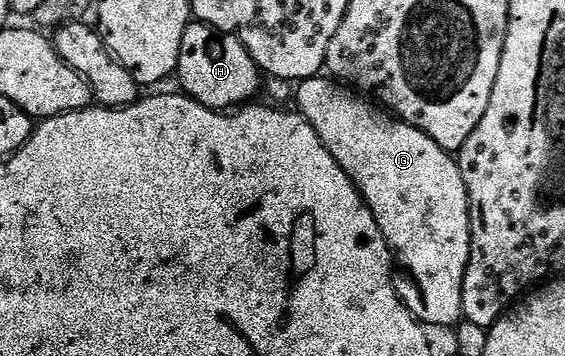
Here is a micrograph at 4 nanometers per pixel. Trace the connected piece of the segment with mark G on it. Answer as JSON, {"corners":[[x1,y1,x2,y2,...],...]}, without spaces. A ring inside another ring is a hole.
{"corners":[[330,77,304,79,298,87,299,92,295,95,299,102,298,114,313,125,333,161,337,161,337,165,341,165,344,173,354,181,385,241,391,246,394,262,398,266,400,263,407,274,407,283,400,282,397,287,404,305,428,328,451,327,460,322,463,319,463,278,471,256,471,202,467,200,465,181,456,156,441,149,437,141,416,127,392,117,350,86]]}

